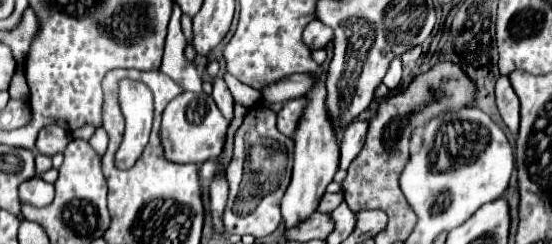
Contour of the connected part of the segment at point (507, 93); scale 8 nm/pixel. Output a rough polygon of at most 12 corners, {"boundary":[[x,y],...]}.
{"boundary":[[508,77],[496,83],[496,105],[518,135],[520,105]]}

